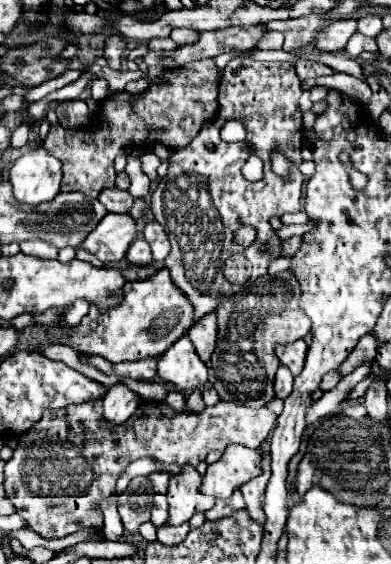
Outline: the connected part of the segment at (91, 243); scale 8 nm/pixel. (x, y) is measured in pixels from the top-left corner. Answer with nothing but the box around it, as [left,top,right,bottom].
[81,214,139,262]

